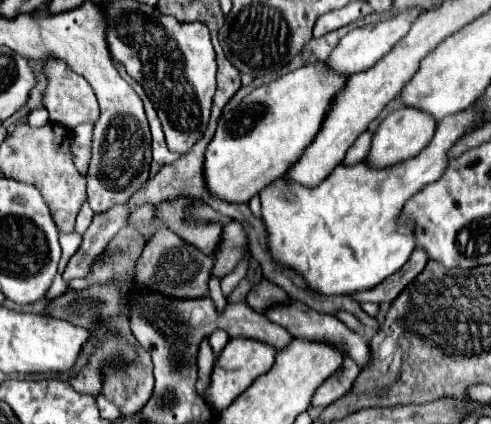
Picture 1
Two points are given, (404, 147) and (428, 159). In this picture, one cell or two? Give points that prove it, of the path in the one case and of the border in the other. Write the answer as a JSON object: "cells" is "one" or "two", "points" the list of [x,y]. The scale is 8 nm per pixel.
{"cells":"two","points":[[386,168],[412,159],[412,157],[417,157],[422,152],[422,149],[425,149],[430,144],[436,132]]}

